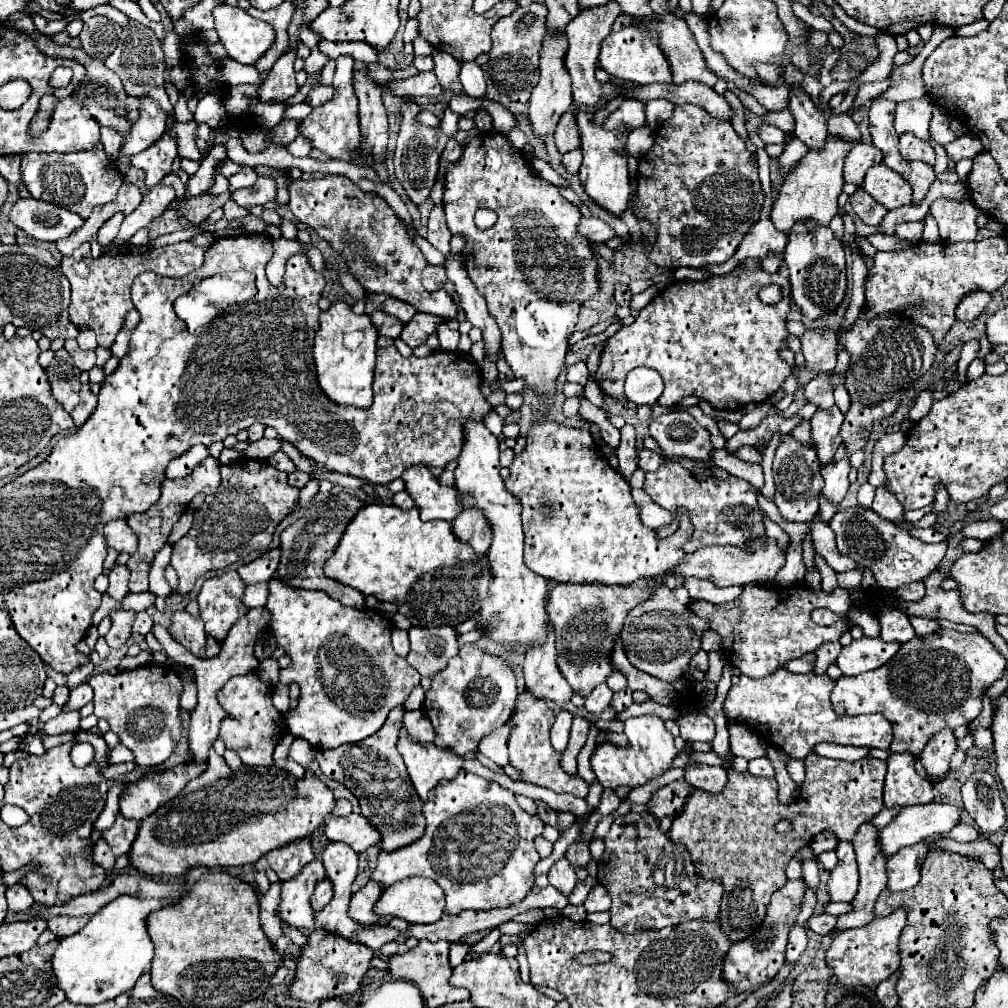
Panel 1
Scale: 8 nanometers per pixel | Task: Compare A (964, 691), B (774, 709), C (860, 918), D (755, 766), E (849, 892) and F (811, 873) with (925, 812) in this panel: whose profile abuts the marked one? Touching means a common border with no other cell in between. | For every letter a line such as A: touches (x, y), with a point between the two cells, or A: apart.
A: apart
B: apart
C: touches (880, 844)
D: apart
E: apart
F: apart

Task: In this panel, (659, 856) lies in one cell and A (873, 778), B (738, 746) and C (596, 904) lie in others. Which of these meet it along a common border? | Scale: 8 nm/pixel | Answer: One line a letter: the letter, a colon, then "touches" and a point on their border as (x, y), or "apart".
A: touches (698, 871)
B: apart
C: touches (608, 894)

